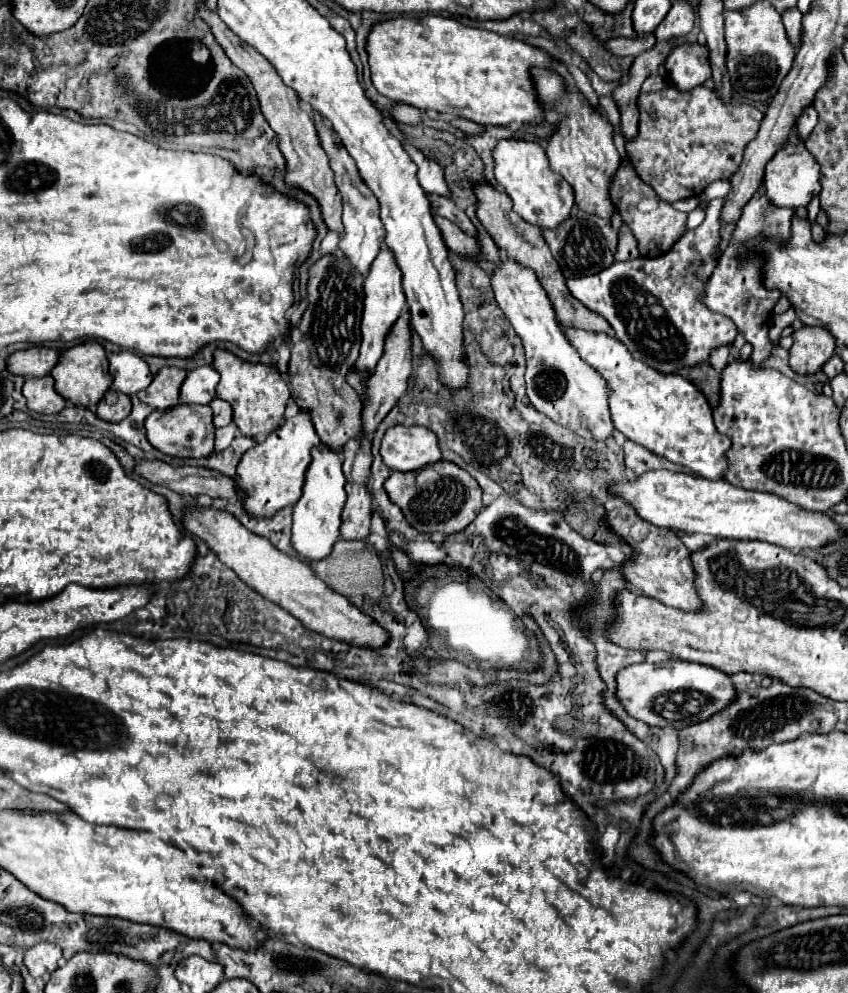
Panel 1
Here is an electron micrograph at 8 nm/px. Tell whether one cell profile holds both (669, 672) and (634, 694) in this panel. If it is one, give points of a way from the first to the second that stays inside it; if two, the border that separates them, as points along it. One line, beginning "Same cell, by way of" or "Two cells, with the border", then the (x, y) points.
Same cell, by way of (651, 686)

